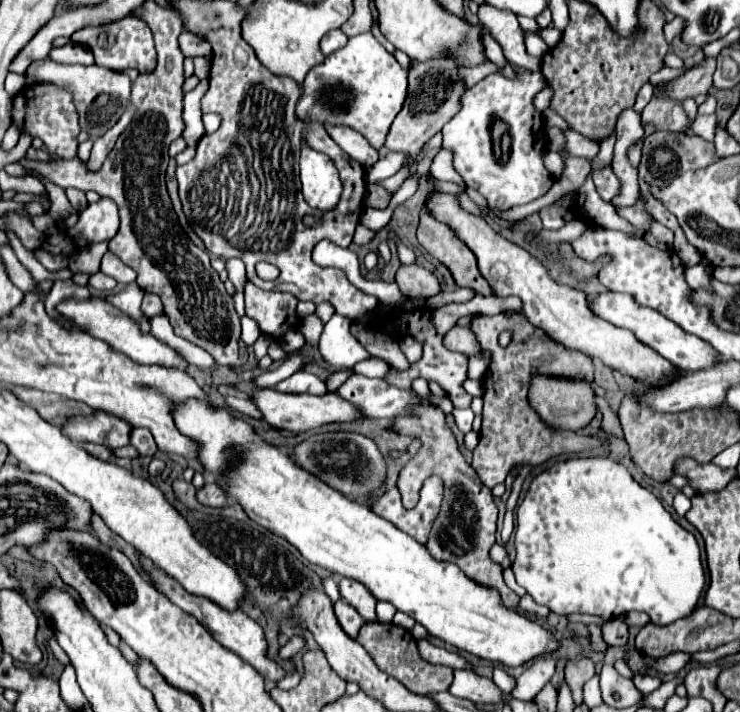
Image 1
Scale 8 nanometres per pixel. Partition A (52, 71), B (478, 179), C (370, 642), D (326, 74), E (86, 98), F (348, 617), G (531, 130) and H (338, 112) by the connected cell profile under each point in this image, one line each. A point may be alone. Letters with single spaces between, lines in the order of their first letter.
A E
B G
C
D H
F

